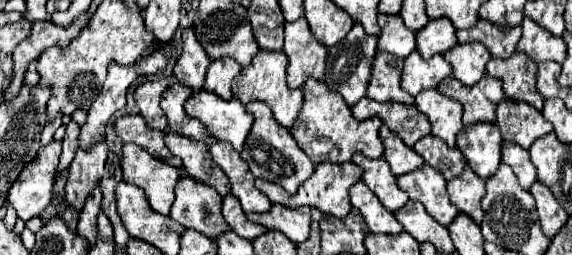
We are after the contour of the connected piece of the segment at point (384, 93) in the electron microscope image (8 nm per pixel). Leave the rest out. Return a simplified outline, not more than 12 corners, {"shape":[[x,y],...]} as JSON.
{"shape":[[378,50],[366,96],[414,104],[400,88],[402,58]]}

